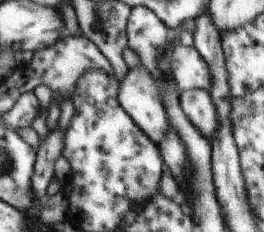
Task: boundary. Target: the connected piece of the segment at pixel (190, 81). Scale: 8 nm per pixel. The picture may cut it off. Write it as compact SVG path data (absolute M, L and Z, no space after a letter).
M176 45L171 53L172 75L181 91L208 89L212 84L212 73L209 63L201 52L193 46Z

